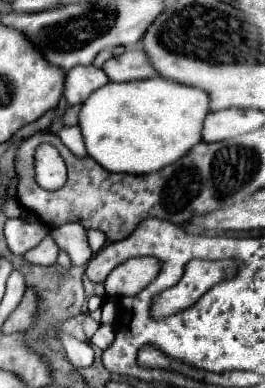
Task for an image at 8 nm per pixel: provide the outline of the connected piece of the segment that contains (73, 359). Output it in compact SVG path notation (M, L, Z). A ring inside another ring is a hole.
M65 334L63 338L59 338L65 352L69 354L69 362L75 366L75 368L85 368L85 366L91 366L93 364L93 348L91 344L87 342L81 342L69 334Z

